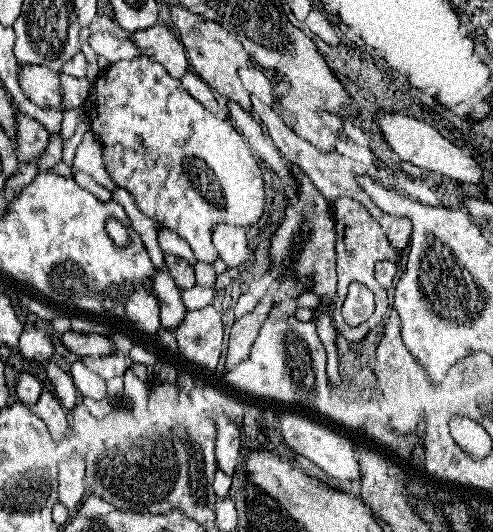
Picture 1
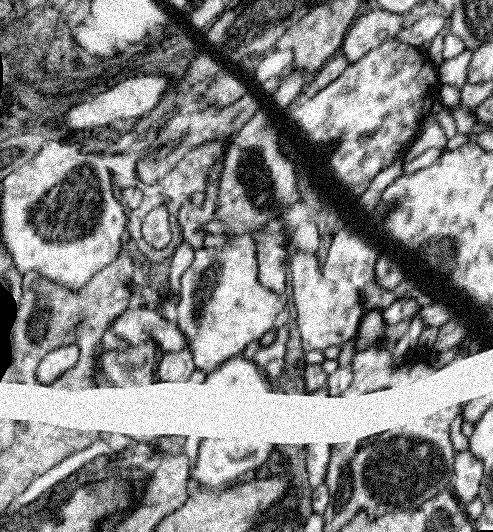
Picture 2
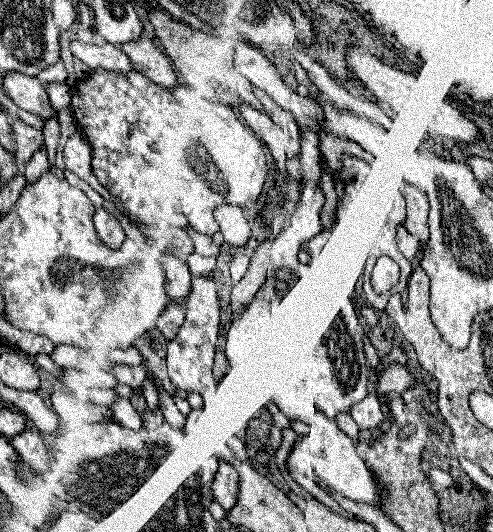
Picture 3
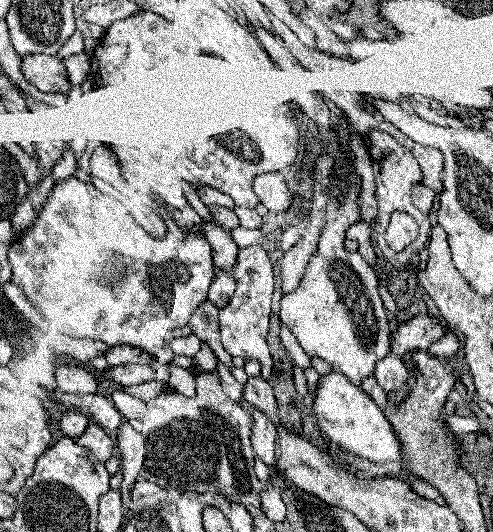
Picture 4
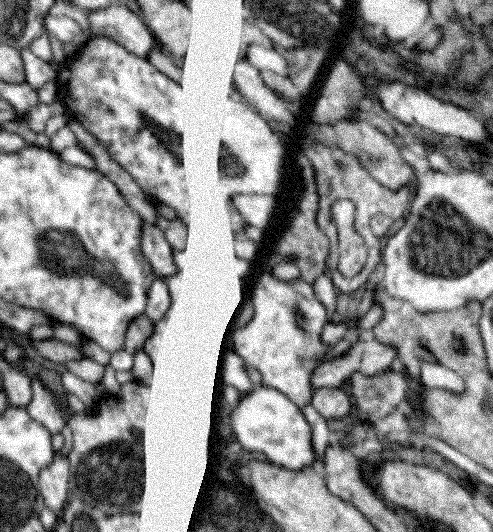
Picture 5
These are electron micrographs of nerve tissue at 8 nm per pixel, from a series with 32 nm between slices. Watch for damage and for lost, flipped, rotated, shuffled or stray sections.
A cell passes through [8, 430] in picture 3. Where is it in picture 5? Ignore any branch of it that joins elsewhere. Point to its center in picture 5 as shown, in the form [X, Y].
[18, 386]

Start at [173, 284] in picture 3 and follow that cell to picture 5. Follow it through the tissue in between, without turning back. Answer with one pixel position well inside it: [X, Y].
[154, 245]

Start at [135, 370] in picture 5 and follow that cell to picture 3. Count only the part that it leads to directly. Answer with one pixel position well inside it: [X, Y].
[150, 393]

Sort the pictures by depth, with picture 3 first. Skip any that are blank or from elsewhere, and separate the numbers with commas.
3, 4, 1, 2, 5

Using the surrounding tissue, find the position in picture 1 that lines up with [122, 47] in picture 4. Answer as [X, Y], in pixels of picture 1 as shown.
[123, 90]

